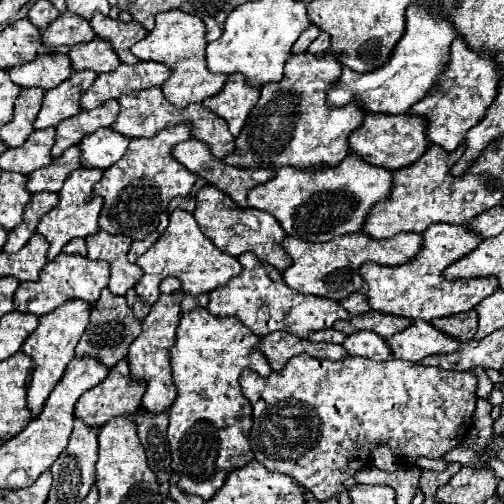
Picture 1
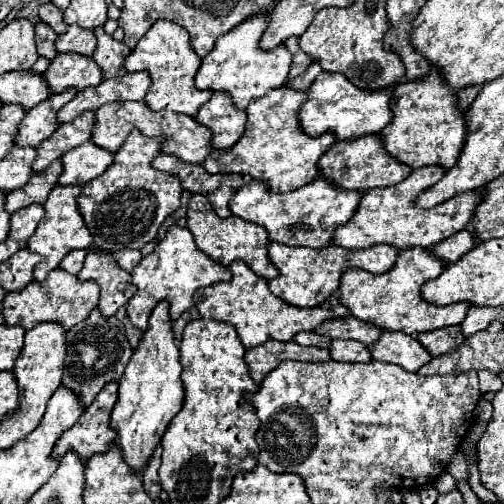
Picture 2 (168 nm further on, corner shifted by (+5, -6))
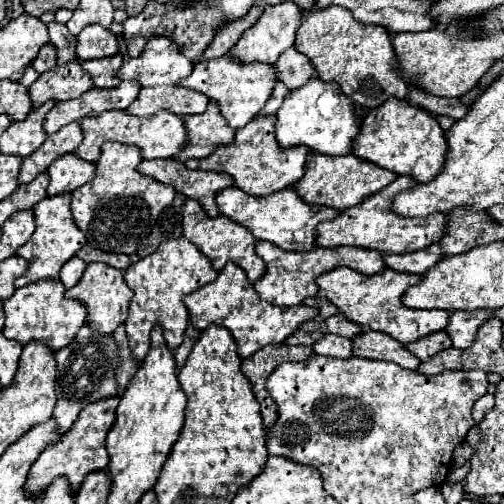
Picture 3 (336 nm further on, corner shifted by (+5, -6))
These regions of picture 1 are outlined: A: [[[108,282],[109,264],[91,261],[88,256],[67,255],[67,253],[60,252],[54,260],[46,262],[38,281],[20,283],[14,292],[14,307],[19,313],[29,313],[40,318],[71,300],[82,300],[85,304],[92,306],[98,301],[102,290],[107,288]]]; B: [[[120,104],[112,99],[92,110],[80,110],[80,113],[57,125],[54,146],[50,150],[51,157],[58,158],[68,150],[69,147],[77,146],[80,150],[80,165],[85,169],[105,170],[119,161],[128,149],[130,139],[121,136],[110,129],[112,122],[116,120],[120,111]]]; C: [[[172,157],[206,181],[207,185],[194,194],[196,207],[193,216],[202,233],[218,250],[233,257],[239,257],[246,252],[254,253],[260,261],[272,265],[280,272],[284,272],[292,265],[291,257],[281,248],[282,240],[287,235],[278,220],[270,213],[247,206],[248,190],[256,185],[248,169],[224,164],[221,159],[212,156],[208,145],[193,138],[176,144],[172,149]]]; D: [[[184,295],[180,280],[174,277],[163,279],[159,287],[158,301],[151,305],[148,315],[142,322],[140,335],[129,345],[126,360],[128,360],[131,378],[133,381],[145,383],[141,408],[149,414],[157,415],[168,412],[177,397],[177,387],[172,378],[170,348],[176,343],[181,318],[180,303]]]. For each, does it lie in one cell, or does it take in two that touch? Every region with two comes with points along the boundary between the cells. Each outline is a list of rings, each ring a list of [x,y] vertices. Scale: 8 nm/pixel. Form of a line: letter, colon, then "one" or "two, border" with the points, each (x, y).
A: one
B: two, border (109, 127), (102, 126), (90, 132), (77, 146)
C: two, border (207, 184), (222, 190), (238, 206), (246, 206)
D: one

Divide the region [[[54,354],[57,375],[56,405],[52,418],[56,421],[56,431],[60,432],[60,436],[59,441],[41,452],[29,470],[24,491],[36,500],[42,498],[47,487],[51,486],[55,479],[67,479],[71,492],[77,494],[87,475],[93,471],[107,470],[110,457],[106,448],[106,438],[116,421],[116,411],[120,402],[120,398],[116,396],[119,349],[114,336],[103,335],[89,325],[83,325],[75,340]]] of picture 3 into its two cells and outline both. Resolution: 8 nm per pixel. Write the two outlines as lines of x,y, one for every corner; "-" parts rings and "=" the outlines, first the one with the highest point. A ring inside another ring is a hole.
83,325
75,340
54,354
57,375
55,380
56,405
53,409
52,418
56,421
56,431
62,434
69,431
83,408
100,399
116,396
119,349
114,336
103,335
89,325
=
113,396
100,399
83,408
69,431
60,434
59,441
45,448
35,463
32,463
24,485
25,494
33,497
33,499
40,500
47,487
51,486
51,483
58,478
67,479
71,492
77,494
87,475
92,474
93,471
107,470
110,457
106,448
106,438
116,421
119,402
120,398

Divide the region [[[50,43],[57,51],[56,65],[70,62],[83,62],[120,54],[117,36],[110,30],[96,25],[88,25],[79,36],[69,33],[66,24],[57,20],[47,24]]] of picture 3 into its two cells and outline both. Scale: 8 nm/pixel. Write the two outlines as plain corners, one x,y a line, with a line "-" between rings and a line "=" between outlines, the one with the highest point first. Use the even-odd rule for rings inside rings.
57,20
47,24
50,43
57,51
56,65
67,65
70,62
80,62
76,55
76,36
71,35
66,24
=
88,25
76,36
76,55
80,62
101,59
120,54
117,36
110,30
96,25

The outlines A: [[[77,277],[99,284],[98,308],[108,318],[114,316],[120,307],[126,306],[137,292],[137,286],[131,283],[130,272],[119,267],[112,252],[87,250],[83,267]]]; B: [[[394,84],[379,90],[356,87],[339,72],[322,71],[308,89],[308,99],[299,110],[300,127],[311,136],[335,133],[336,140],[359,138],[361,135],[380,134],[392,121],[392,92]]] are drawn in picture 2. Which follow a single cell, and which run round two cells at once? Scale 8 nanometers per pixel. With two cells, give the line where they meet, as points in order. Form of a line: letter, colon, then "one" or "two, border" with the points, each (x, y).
A: one
B: one

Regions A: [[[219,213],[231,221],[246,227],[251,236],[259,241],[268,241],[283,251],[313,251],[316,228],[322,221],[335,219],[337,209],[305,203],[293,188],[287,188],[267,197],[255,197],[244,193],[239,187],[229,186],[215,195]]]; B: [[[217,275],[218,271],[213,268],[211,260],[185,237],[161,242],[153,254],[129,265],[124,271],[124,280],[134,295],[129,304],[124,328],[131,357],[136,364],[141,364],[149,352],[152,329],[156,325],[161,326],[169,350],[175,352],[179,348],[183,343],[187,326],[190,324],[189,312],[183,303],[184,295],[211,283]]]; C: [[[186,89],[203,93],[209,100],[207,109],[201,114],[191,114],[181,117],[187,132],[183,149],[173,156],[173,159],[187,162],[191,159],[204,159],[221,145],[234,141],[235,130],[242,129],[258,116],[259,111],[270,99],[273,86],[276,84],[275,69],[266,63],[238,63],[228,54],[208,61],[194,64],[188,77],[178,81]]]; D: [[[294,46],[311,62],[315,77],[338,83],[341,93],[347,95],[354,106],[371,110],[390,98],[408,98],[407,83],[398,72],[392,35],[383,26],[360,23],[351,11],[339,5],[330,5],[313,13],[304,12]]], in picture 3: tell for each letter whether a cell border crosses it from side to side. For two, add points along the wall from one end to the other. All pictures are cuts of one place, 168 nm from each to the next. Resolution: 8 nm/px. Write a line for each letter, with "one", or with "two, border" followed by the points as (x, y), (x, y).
A: one
B: one
C: two, border (211, 101), (215, 103), (222, 117), (234, 130)
D: one

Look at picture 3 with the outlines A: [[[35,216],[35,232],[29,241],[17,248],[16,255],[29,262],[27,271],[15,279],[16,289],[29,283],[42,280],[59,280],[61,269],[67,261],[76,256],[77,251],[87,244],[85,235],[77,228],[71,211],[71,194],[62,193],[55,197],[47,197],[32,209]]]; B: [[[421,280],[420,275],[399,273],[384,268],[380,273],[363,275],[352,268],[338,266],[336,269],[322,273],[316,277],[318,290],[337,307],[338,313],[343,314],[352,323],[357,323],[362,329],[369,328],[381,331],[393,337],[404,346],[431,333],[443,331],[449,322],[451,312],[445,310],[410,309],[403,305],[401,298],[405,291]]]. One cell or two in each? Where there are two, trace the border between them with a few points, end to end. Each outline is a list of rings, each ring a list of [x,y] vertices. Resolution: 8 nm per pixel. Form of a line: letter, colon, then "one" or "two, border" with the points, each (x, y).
A: one
B: one

